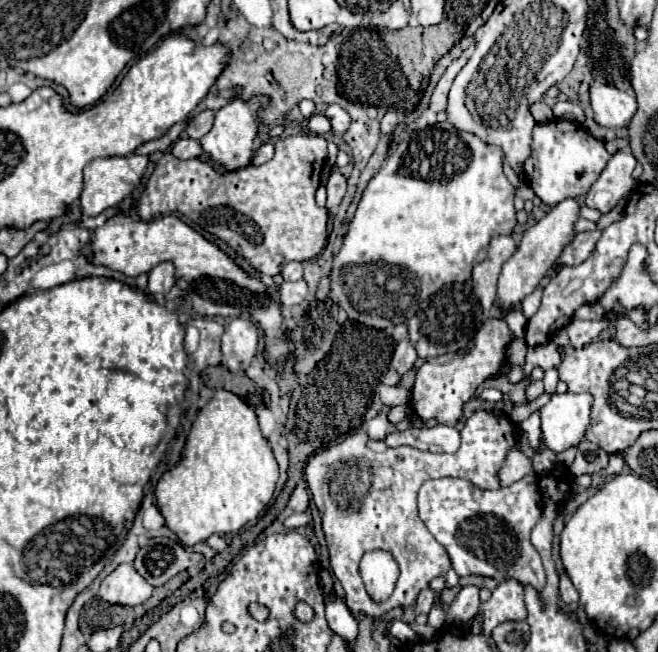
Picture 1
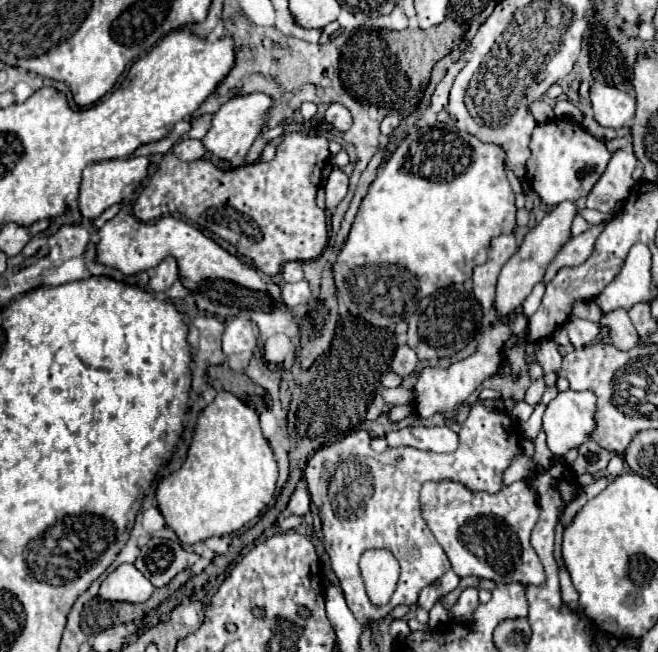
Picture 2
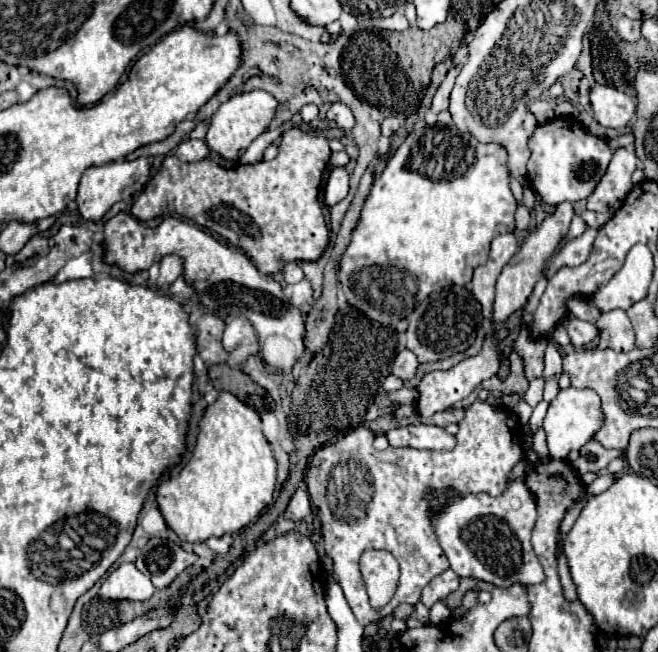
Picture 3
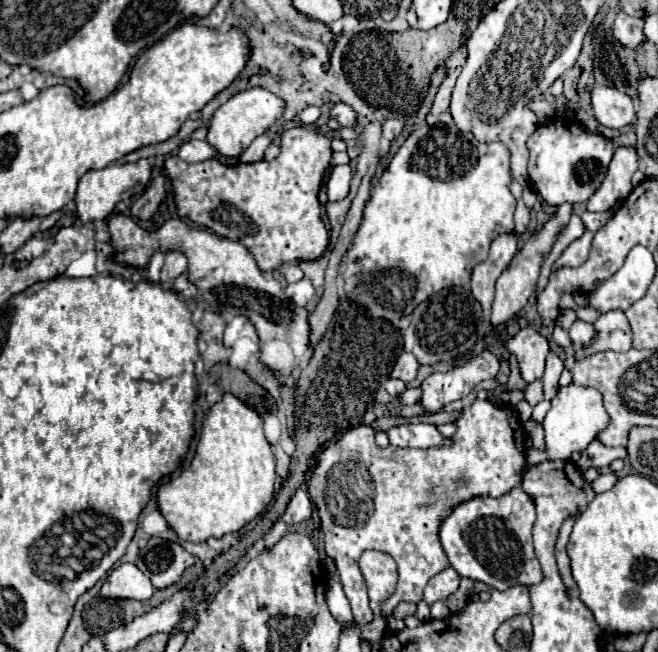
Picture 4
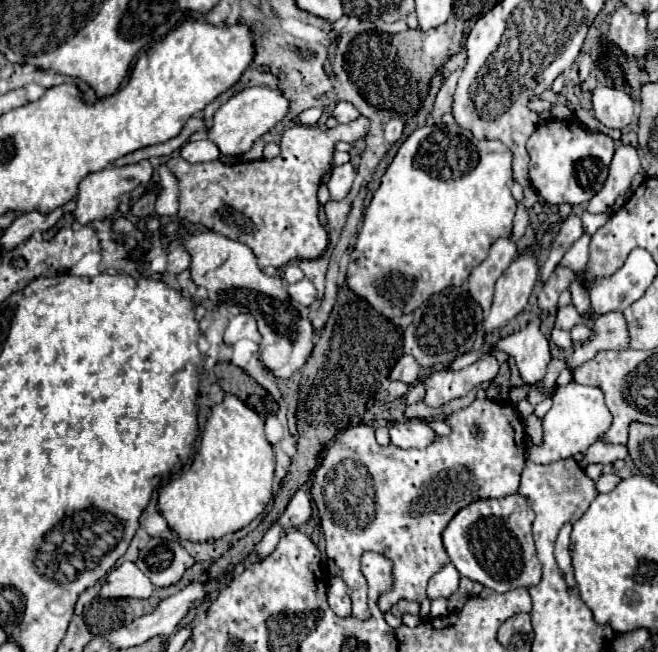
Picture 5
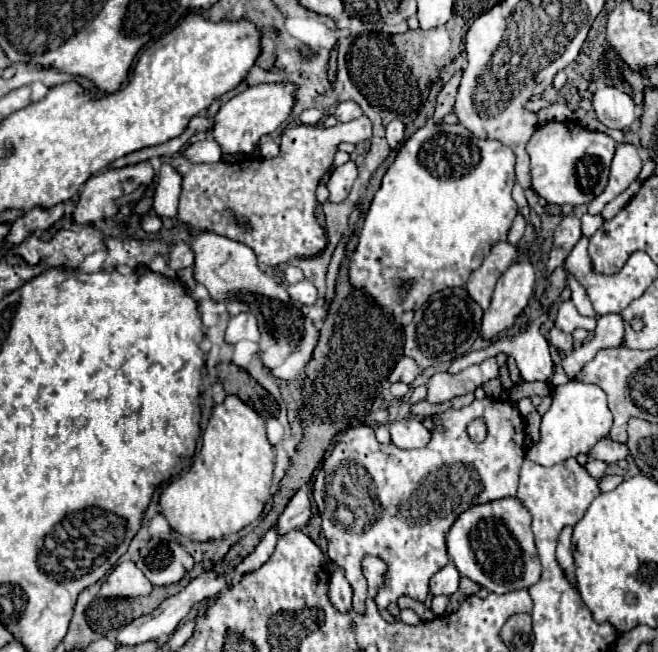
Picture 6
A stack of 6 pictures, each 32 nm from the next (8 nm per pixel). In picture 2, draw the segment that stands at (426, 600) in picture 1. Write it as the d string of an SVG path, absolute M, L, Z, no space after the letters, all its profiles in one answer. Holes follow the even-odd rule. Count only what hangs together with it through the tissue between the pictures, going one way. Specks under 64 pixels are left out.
M448 570L448 572L446 572L444 576L440 576L434 584L426 586L426 588L420 592L418 604L420 604L422 608L430 610L430 608L434 606L434 602L442 600L448 592L452 592L452 590L458 586L458 582L460 582L460 578L458 578L452 570Z

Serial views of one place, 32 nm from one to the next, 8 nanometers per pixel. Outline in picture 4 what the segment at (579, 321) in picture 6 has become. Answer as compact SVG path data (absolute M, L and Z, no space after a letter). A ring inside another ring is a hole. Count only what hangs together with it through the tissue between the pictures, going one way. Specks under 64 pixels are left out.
M564 308L564 310L560 310L560 316L558 316L558 320L556 320L556 326L568 330L576 320L578 320L576 312L574 312L572 308Z

